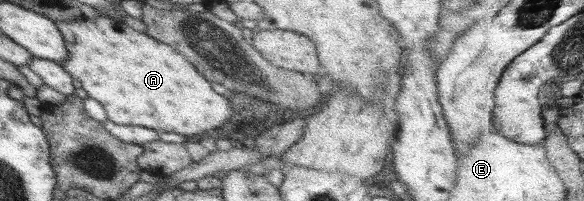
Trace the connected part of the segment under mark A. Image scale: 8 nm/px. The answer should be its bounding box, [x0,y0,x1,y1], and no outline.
[54,16,233,137]

